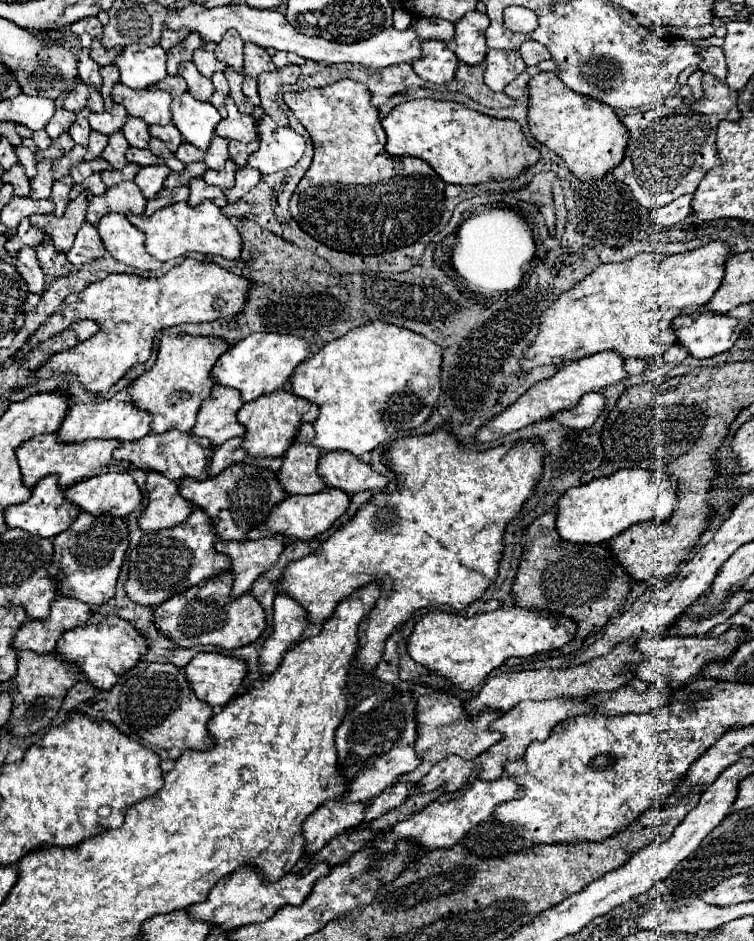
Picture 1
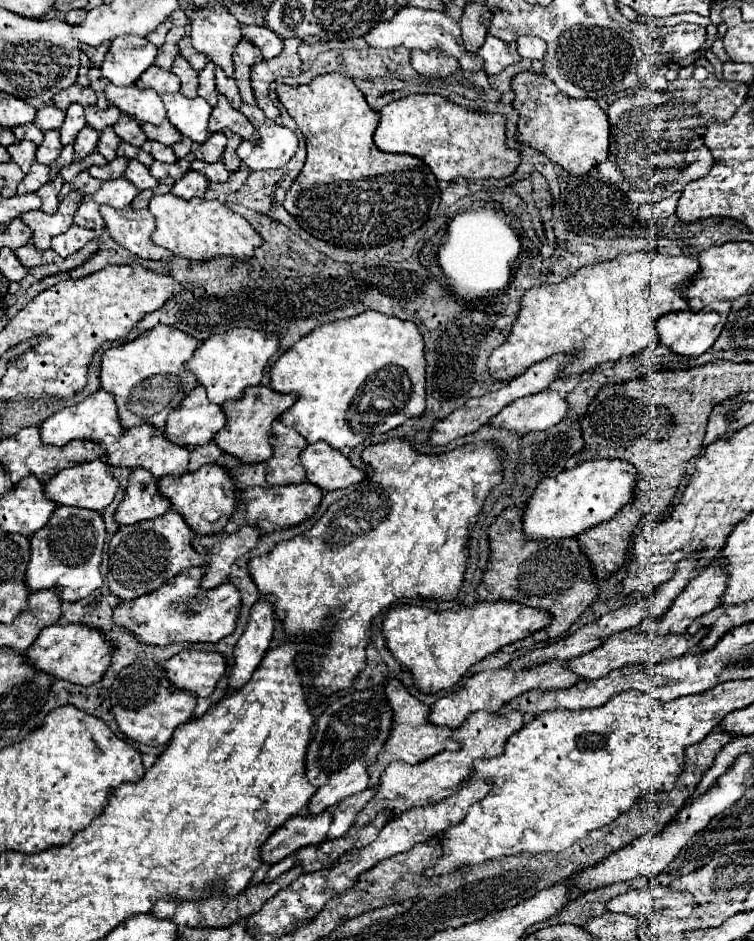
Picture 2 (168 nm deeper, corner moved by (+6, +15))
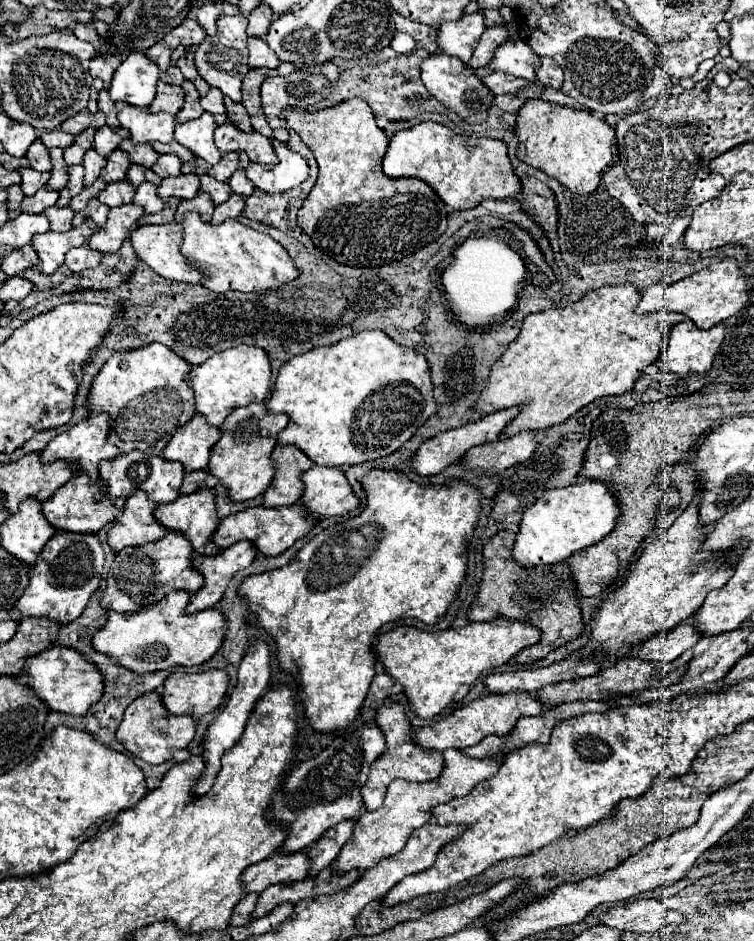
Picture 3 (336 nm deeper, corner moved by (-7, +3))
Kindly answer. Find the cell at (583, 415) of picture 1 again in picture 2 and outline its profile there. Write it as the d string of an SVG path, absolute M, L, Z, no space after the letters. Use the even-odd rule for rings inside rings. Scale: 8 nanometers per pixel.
M546 390L512 402L488 424L494 428L506 428L514 434L528 434L558 424L566 416L566 410L566 400L558 392Z

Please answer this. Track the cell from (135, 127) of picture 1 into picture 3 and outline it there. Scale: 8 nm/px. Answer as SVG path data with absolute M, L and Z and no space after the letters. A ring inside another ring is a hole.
M129 138L121 140L119 148L125 150L125 152L131 156L131 162L141 164L141 166L147 166L147 168L151 168L151 166L157 162L157 156L159 156L159 154L153 150L151 144L133 144Z

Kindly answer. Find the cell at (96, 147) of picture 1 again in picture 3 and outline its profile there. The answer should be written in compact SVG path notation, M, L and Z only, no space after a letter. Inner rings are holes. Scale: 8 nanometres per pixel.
M89 148L85 152L85 158L83 158L83 166L85 166L85 186L89 186L89 184L95 182L95 178L101 172L101 168L105 166L105 160L107 158L105 156L99 156L95 148Z

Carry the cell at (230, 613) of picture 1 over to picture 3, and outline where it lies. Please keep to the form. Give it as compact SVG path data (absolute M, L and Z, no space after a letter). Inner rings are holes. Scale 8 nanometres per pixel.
M171 592L167 594L163 600L159 600L157 604L151 604L135 614L125 614L125 612L109 612L107 618L107 626L101 628L95 636L93 636L93 648L97 652L109 654L113 658L119 660L121 666L135 670L139 674L145 672L155 672L155 670L169 670L173 666L197 666L203 664L207 660L211 660L217 650L223 646L223 640L227 636L227 618L219 608L211 608L211 610L203 610L199 614L187 614L185 608L191 600L189 592Z

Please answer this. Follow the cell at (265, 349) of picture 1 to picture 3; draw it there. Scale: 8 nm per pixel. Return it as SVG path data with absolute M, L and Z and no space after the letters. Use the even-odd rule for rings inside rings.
M235 346L195 366L187 380L195 392L195 410L203 414L209 424L221 426L233 410L249 406L251 402L263 402L267 398L271 384L271 358L263 348Z

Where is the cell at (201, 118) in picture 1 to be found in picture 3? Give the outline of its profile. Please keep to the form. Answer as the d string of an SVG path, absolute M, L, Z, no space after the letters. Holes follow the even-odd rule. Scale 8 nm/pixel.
M209 112L195 120L187 120L175 126L175 140L189 148L195 156L207 160L209 164L217 164L221 160L221 152L213 142L213 132L217 124Z

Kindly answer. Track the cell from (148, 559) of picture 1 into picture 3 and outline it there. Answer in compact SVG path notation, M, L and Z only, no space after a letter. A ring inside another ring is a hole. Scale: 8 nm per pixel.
M169 530L161 540L123 548L121 552L117 552L111 564L107 576L107 588L101 598L103 608L115 612L137 612L149 604L163 600L173 590L197 592L203 586L203 574L193 568L191 560L193 560L193 548L187 536L183 536L183 532L173 532L173 530Z

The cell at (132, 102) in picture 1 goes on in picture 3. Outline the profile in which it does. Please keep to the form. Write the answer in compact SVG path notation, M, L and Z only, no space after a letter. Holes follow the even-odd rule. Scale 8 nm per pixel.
M125 104L117 116L121 126L131 132L131 140L135 144L155 142L155 140L167 144L173 140L175 118L171 114L165 114L165 112L153 114L145 108Z

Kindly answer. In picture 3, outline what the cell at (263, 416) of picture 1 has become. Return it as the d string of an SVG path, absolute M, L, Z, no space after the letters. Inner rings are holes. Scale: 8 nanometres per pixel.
M261 402L261 404L249 404L245 408L237 408L221 424L223 434L221 440L211 450L211 462L207 470L229 488L229 498L233 502L255 498L263 494L267 486L273 482L277 466L271 454L277 444L277 434L287 426L287 422L289 416L271 414L267 406Z

